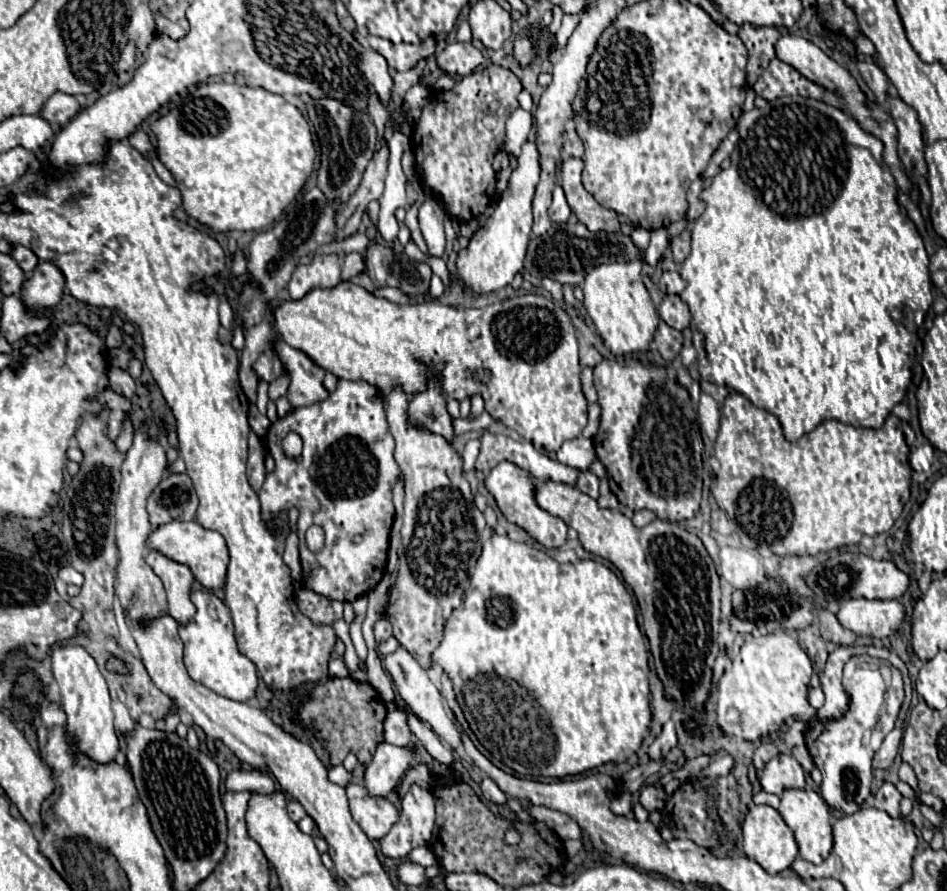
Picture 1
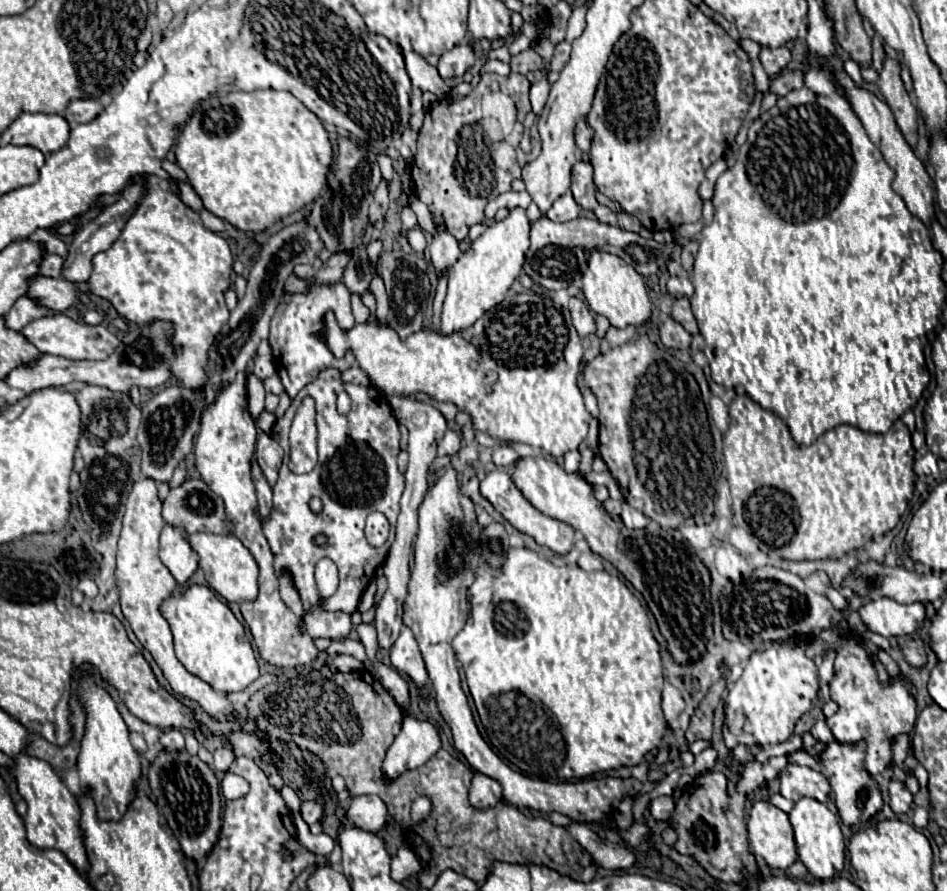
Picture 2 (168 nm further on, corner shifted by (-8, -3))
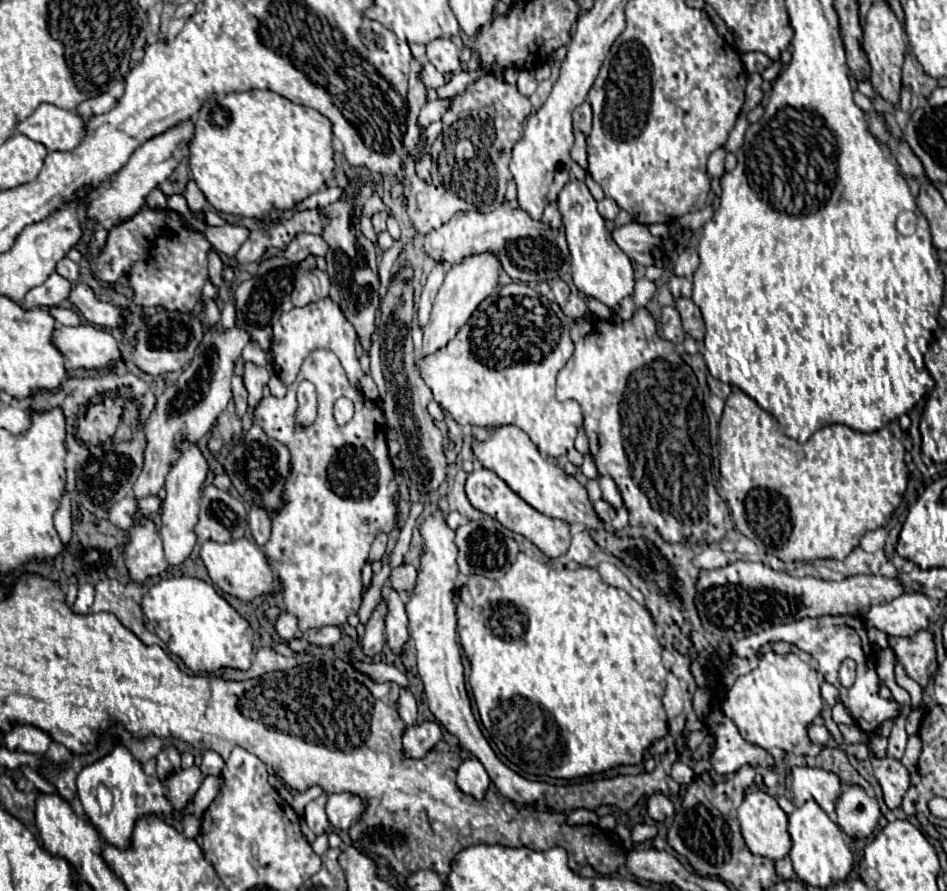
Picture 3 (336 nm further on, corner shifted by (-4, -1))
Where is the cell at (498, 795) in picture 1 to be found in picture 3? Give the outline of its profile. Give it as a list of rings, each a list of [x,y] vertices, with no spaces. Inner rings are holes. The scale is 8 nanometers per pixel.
[[[476,758],[464,760],[458,768],[458,788],[478,802],[484,800],[490,788],[490,776]]]

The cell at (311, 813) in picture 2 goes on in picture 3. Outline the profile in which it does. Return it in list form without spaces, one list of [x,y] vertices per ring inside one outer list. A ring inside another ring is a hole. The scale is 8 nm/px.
[[[322,794],[320,798],[312,800],[306,804],[306,810],[304,810],[304,820],[308,824],[308,828],[314,832],[314,834],[324,834],[330,826],[328,822],[328,816],[326,816],[326,794]]]

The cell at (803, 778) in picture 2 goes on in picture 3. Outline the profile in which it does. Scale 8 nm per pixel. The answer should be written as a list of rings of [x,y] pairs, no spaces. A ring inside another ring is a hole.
[[[794,766],[787,771],[785,796],[796,806],[814,799],[824,812],[834,816],[834,804],[840,796],[840,780],[821,767]]]

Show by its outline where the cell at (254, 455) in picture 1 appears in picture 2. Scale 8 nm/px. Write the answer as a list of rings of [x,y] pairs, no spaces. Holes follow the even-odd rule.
[[[252,462],[252,480],[256,484],[256,494],[258,494],[258,514],[262,520],[266,520],[272,510],[272,488],[268,486],[268,482],[262,476],[262,470],[258,468],[256,462]]]

